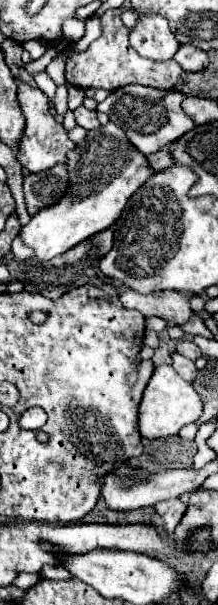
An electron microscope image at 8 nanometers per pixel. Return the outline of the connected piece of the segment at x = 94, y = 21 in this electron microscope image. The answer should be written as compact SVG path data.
M92 16L86 19L85 28L84 36L72 47L71 54L85 51L102 34L100 18L98 16Z

